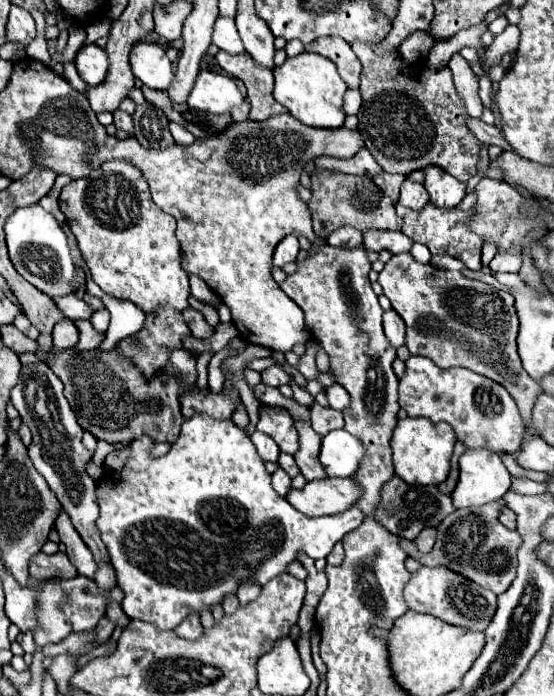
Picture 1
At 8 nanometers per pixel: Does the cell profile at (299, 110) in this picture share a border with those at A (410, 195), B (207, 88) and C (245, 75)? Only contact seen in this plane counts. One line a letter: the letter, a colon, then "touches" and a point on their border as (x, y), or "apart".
A: apart
B: apart
C: touches (273, 90)

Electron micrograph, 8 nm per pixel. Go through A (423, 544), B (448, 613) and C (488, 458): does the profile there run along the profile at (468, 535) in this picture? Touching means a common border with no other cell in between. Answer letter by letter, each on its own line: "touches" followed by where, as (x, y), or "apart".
A: touches (435, 538)
B: touches (463, 576)
C: touches (479, 506)

